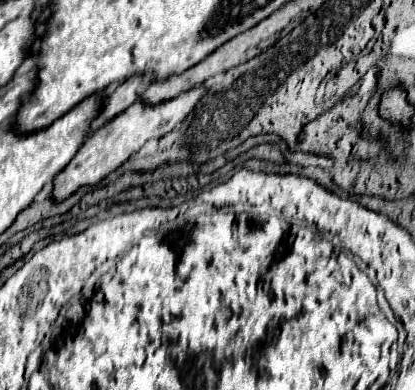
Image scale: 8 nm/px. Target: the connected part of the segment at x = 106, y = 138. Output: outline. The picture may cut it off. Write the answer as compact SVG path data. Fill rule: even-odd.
M195 87L195 89L187 91L185 95L179 95L171 101L165 101L163 105L143 105L143 103L135 101L127 111L123 111L121 115L111 119L111 123L105 123L99 129L95 129L85 139L85 143L75 153L75 157L53 179L49 197L55 203L61 203L69 195L73 195L79 187L97 185L99 181L103 181L109 173L117 171L131 155L135 155L145 145L145 141L155 139L155 137L163 137L167 131L171 131L175 125L179 125L187 117L187 111L191 111L191 107L195 107L195 103L199 101L199 95L203 95L203 91L205 91L205 87Z

